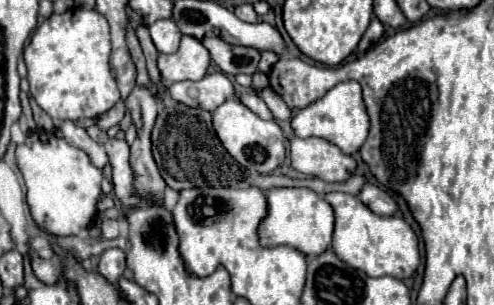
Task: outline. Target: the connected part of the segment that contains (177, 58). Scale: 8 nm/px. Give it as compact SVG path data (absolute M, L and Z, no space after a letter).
M182 35L182 43L176 53L158 55L158 69L166 83L176 83L186 79L198 81L206 75L208 65L210 65L208 49L190 35Z

